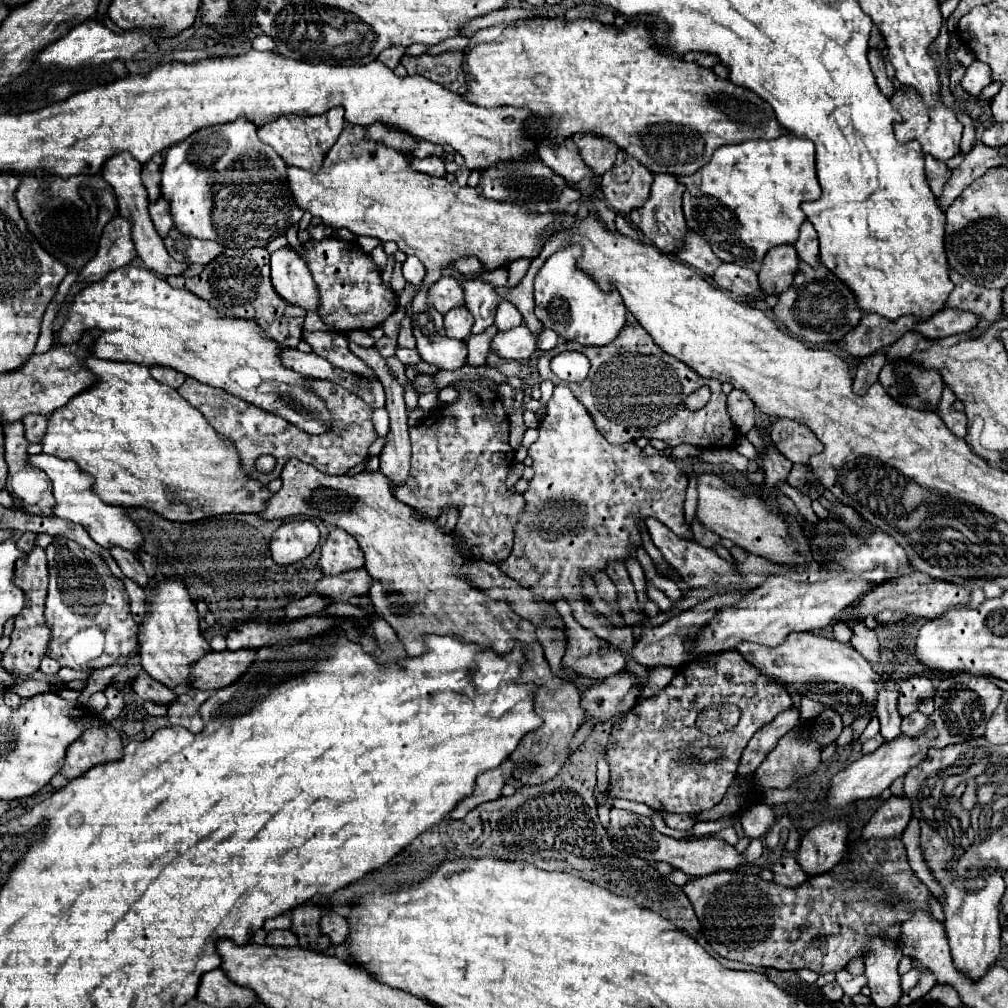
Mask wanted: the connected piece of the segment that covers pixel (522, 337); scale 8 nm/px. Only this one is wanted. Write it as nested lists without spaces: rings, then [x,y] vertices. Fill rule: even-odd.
[[[519,325],[511,331],[497,333],[491,343],[491,351],[505,359],[527,359],[537,349],[535,335],[527,329],[527,325]]]

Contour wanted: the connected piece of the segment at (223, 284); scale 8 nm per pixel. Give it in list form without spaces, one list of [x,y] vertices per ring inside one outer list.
[[[225,249],[203,271],[195,277],[167,277],[169,285],[187,289],[193,295],[205,299],[209,305],[221,305],[221,313],[235,319],[251,319],[263,329],[273,341],[283,347],[297,347],[303,337],[303,319],[305,309],[291,305],[281,299],[269,277],[269,253],[267,249]]]

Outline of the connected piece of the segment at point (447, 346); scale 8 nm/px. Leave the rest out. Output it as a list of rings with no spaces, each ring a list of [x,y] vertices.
[[[421,289],[413,299],[413,333],[417,351],[423,361],[441,371],[455,371],[465,365],[467,345],[459,339],[449,339],[443,329],[443,315],[427,307],[427,289]]]

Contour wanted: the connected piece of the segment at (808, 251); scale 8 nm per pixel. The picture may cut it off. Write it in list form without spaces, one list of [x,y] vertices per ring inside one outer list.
[[[803,221],[801,225],[801,233],[799,239],[795,241],[795,249],[799,253],[799,257],[809,263],[815,265],[817,257],[819,257],[819,239],[817,239],[817,231],[809,221]]]

